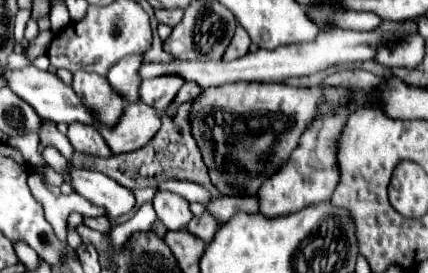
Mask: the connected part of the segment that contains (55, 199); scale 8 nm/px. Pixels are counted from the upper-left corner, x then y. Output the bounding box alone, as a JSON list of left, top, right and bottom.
[28,167,108,244]

